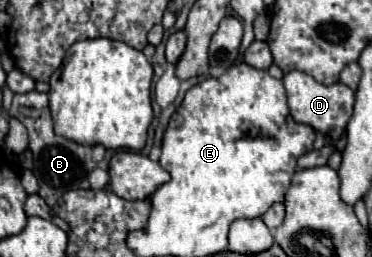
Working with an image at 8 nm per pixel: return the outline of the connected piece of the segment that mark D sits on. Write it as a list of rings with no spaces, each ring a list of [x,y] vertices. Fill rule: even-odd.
[[[301,71],[287,73],[283,77],[283,85],[287,89],[287,105],[289,105],[291,117],[297,123],[309,125],[315,131],[323,133],[329,143],[337,143],[343,137],[347,121],[353,111],[353,103],[355,103],[355,91],[351,87],[347,87],[343,83],[321,85],[313,77],[309,77],[307,73],[301,73]],[[341,107],[345,107],[345,109],[341,109]]]

